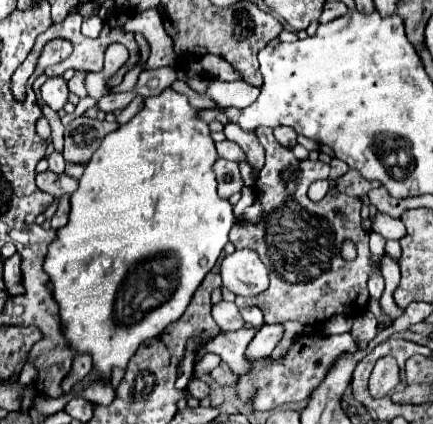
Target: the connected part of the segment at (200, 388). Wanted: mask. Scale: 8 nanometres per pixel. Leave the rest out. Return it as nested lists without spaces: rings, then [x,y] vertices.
[[[194,379],[190,385],[188,385],[190,393],[196,397],[196,399],[204,399],[208,393],[210,393],[210,387],[206,385],[206,381],[202,379]]]

